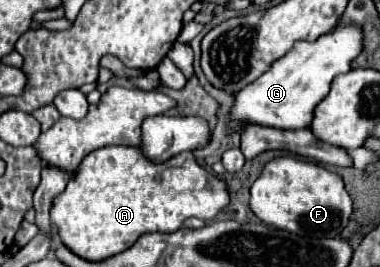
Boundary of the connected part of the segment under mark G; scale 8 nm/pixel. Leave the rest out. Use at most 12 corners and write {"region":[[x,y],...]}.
{"region":[[338,25],[236,93],[232,121],[304,129],[364,49]]}

